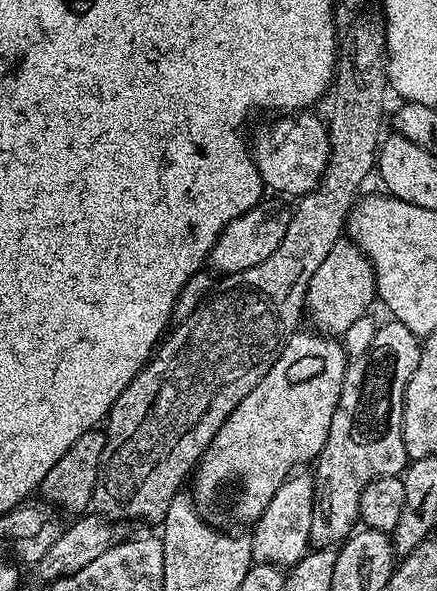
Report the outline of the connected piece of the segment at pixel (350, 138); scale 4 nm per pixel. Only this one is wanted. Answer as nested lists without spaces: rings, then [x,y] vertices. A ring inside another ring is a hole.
[[[381,19],[378,20],[358,20],[354,25],[351,26],[347,32],[344,32],[344,35],[340,40],[340,47],[338,49],[338,54],[336,57],[336,67],[334,70],[334,78],[332,81],[332,96],[334,92],[334,105],[330,108],[330,120],[328,119],[328,127],[330,129],[330,157],[328,158],[328,166],[324,170],[324,174],[320,178],[320,182],[312,189],[308,195],[301,197],[297,201],[298,204],[294,208],[294,212],[291,211],[289,213],[290,221],[288,222],[288,226],[284,230],[284,238],[280,242],[280,246],[276,246],[276,250],[272,250],[272,254],[268,254],[268,258],[264,258],[264,262],[260,262],[256,266],[252,266],[248,270],[244,270],[243,272],[231,272],[229,274],[223,275],[221,279],[217,281],[216,287],[211,291],[210,295],[203,300],[201,306],[192,313],[192,315],[187,318],[187,320],[181,321],[177,325],[178,329],[175,330],[174,333],[171,331],[169,335],[165,337],[159,343],[156,351],[151,355],[150,359],[147,360],[145,366],[143,366],[140,371],[136,373],[136,375],[132,378],[132,382],[129,386],[126,387],[120,394],[120,398],[116,398],[116,402],[113,406],[110,407],[110,415],[104,424],[104,431],[106,433],[106,441],[104,442],[104,454],[100,458],[100,466],[98,467],[98,473],[96,474],[96,486],[94,487],[94,498],[92,501],[92,508],[97,515],[111,521],[111,522],[119,522],[118,520],[154,520],[154,522],[160,522],[164,518],[164,514],[168,510],[168,506],[172,502],[172,498],[174,496],[179,495],[182,483],[187,483],[188,477],[193,473],[194,469],[197,468],[199,460],[202,459],[203,454],[206,452],[206,447],[210,445],[212,442],[212,438],[216,438],[216,434],[220,430],[220,426],[224,426],[224,422],[229,418],[232,414],[232,410],[236,410],[236,406],[240,406],[240,402],[246,397],[247,394],[252,390],[252,386],[256,386],[256,382],[260,382],[260,378],[264,378],[264,374],[268,374],[268,370],[274,364],[274,360],[278,357],[279,352],[281,352],[282,347],[285,346],[286,341],[290,339],[291,336],[294,335],[295,332],[299,331],[300,325],[298,324],[301,320],[304,320],[304,309],[306,306],[306,291],[308,290],[308,282],[312,282],[312,274],[316,274],[316,269],[320,266],[320,262],[324,262],[324,257],[328,254],[328,250],[332,250],[332,246],[336,246],[336,242],[338,240],[343,239],[344,229],[346,226],[346,219],[350,216],[350,210],[354,207],[356,201],[359,199],[360,191],[358,192],[358,187],[361,186],[362,180],[366,180],[369,176],[372,176],[372,173],[376,168],[376,161],[378,159],[378,149],[380,147],[380,141],[383,139],[384,131],[382,132],[382,107],[386,104],[386,96],[388,97],[388,81],[386,78],[386,61],[388,59],[388,53],[386,50],[386,25],[383,23]]]

